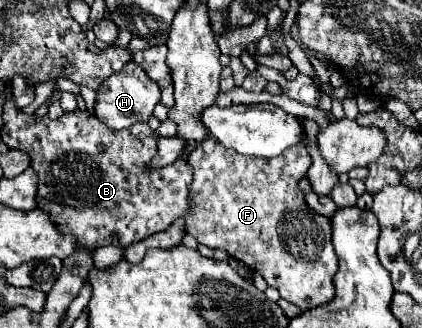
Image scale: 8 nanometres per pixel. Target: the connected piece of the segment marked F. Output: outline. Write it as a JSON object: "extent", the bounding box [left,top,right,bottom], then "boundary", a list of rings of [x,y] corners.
{"extent":[185,138,339,312],"boundary":[[[205,138],[193,152],[191,156],[187,158],[187,162],[191,164],[195,176],[193,176],[193,182],[189,186],[189,200],[193,202],[193,210],[185,216],[185,222],[187,222],[187,232],[191,236],[197,238],[199,244],[203,246],[209,246],[209,248],[221,248],[225,250],[231,258],[235,260],[241,260],[243,264],[247,264],[251,270],[259,272],[265,282],[273,288],[279,290],[281,298],[297,304],[303,312],[315,308],[315,306],[321,306],[321,304],[327,304],[331,302],[331,298],[335,296],[335,284],[333,284],[333,276],[335,272],[339,270],[339,262],[337,262],[337,256],[335,256],[335,250],[333,250],[333,244],[331,244],[331,224],[329,224],[329,218],[321,216],[321,214],[315,214],[313,210],[307,208],[305,200],[303,200],[303,192],[297,188],[297,182],[303,178],[303,174],[309,170],[311,166],[311,158],[307,154],[307,148],[305,146],[295,146],[291,150],[285,150],[279,158],[243,158],[239,154],[235,154],[233,150],[227,150],[225,146],[219,146],[219,142],[215,142],[215,138]]]}

